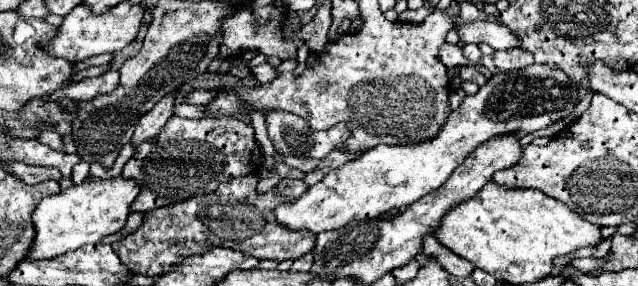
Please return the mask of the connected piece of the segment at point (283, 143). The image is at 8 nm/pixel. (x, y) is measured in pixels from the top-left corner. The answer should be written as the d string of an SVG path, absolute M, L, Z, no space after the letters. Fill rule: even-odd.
M267 111L265 115L265 123L267 123L267 135L271 139L271 143L275 145L275 149L281 153L283 161L293 167L299 169L303 173L309 173L317 167L317 163L335 147L339 147L347 135L351 135L351 131L347 131L345 123L339 123L333 129L327 131L311 131L311 127L307 127L307 121L303 121L299 115L291 115L287 111Z

